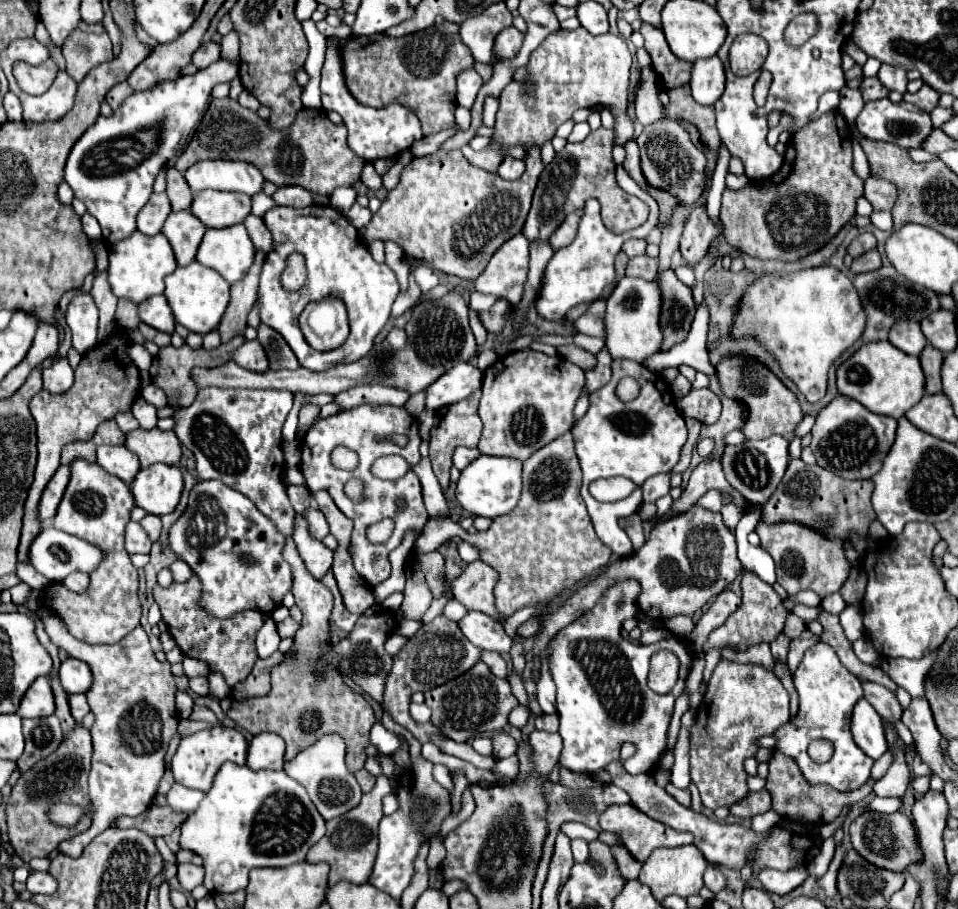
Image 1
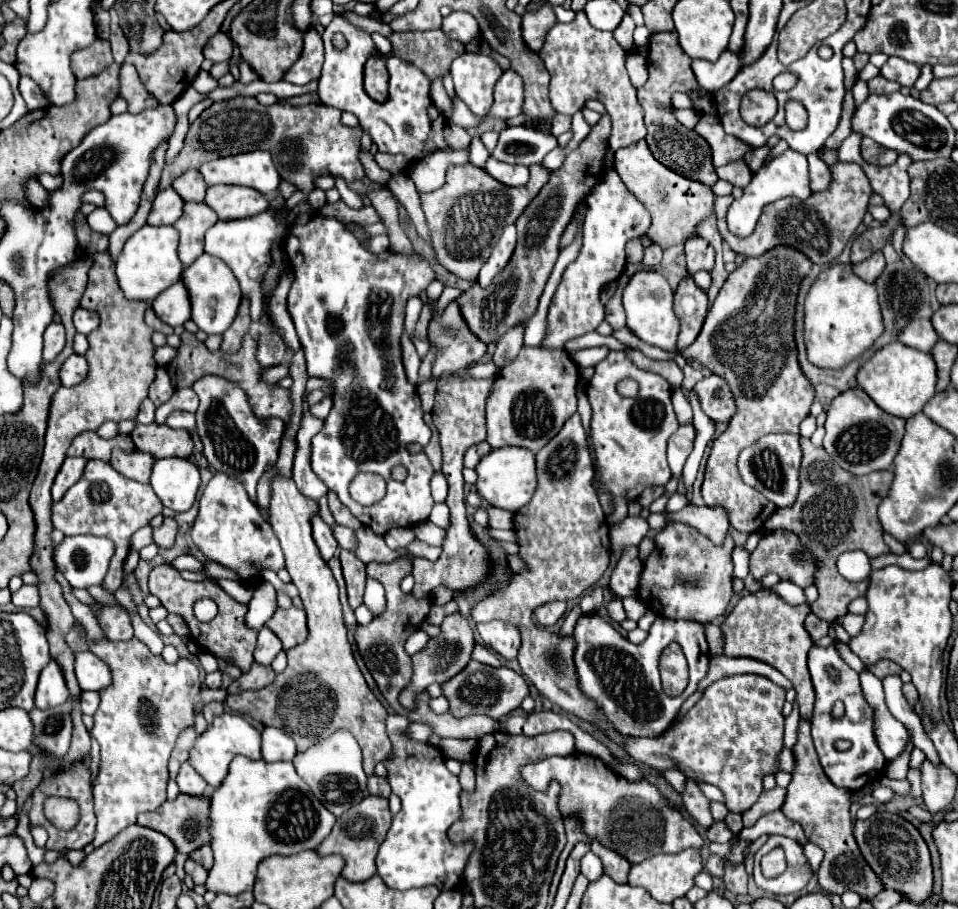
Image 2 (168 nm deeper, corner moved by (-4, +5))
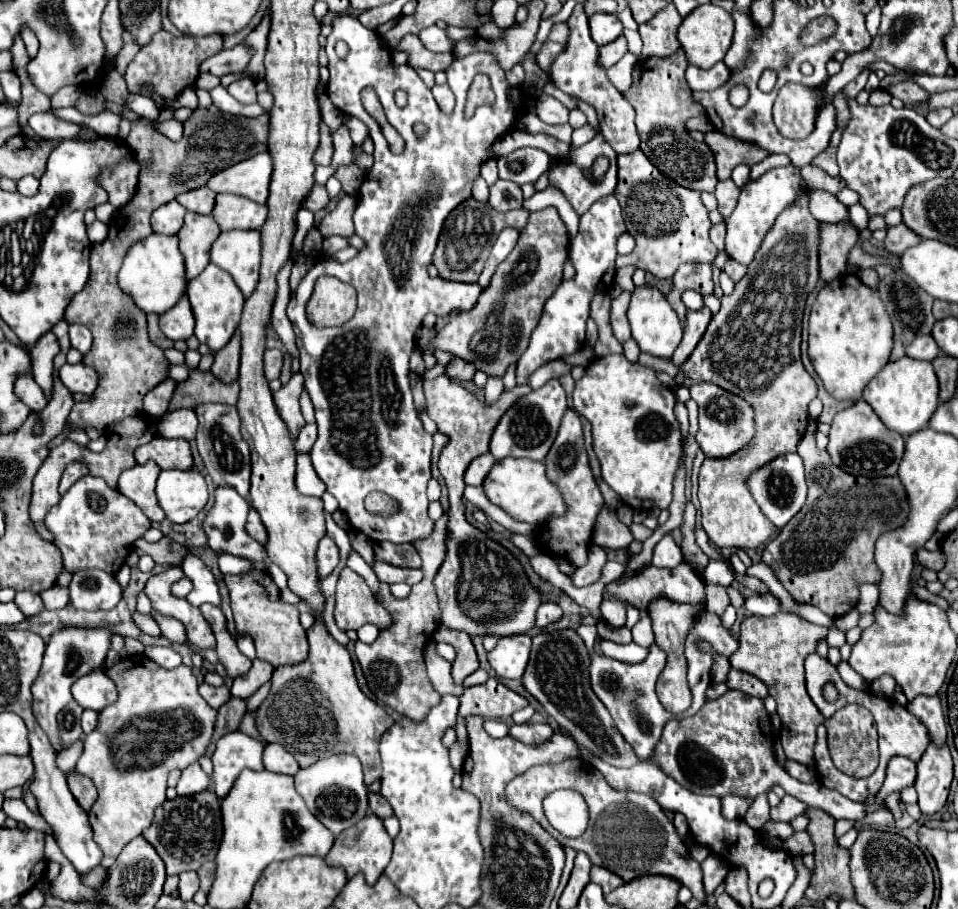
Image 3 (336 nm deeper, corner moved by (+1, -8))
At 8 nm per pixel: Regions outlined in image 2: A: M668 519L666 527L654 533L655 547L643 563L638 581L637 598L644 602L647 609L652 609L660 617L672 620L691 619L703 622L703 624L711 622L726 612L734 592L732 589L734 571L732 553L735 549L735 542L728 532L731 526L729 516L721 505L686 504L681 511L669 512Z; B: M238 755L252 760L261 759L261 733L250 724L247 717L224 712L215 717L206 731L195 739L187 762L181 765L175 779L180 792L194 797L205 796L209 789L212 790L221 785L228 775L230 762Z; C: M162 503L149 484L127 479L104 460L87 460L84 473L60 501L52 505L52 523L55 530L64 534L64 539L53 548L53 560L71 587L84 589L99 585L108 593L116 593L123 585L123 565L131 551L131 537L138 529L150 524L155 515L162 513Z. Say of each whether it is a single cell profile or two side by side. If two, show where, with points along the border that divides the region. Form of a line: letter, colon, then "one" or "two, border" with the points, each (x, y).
A: two, border (669, 520), (686, 522), (705, 534), (716, 544), (723, 541), (724, 536), (728, 533)
B: two, border (188, 761), (200, 775), (209, 788)
C: two, border (65, 536), (72, 532), (88, 532), (106, 536), (114, 543), (115, 551), (100, 585)

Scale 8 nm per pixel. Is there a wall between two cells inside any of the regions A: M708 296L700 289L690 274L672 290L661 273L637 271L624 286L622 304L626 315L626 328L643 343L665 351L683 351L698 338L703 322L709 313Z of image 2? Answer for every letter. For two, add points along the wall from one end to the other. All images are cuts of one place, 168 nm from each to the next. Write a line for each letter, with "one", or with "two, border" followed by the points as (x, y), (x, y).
A: two, border (674, 290), (672, 310), (679, 326), (676, 336), (676, 348), (678, 350)

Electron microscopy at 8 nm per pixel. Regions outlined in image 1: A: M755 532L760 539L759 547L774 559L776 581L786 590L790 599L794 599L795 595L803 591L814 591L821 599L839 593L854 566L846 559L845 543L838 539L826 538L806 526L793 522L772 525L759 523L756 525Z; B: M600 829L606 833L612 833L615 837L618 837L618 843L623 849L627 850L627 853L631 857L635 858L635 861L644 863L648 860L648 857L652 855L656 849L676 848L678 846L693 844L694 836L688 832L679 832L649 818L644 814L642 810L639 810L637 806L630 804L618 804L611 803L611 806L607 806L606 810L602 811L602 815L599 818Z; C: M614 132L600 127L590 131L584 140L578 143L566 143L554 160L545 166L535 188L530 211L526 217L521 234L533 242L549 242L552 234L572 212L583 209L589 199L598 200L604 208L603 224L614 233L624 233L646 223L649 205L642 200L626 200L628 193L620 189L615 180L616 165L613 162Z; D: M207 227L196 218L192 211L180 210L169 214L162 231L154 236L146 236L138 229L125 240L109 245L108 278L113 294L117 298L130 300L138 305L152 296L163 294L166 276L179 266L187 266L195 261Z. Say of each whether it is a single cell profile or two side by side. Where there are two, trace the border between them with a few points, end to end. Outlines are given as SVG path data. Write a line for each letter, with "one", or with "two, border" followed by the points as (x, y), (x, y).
A: one
B: one
C: one
D: two, border (160, 233), (170, 244), (175, 261), (179, 265)

